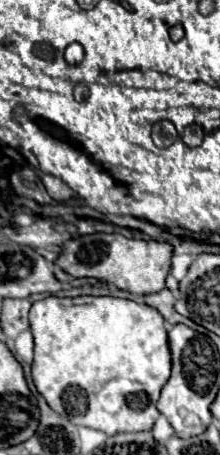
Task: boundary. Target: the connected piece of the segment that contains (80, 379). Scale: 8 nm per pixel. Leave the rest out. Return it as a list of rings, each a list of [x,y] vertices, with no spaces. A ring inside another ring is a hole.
[[[48,296],[34,302],[34,308],[30,310],[30,330],[36,344],[32,378],[54,412],[68,416],[78,426],[88,426],[106,432],[108,436],[120,432],[144,432],[154,426],[158,420],[156,402],[172,370],[168,330],[158,310],[114,296]]]

